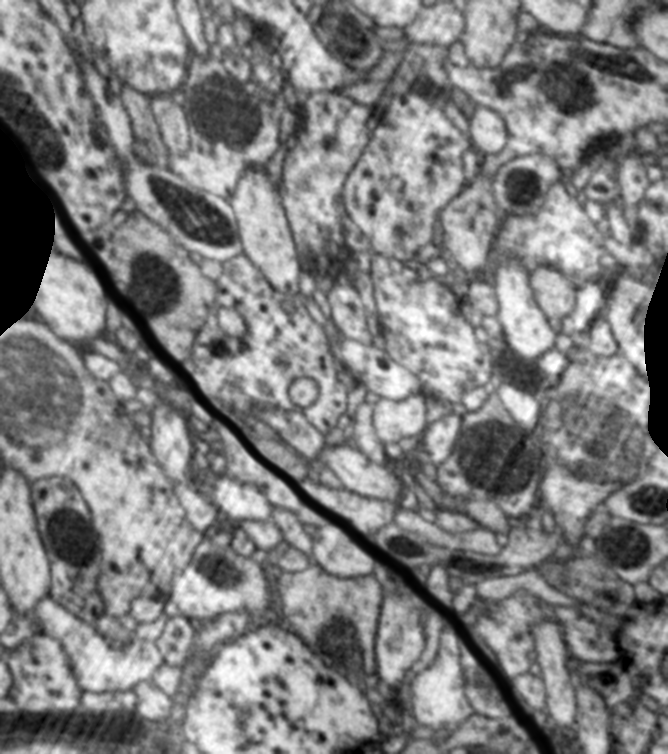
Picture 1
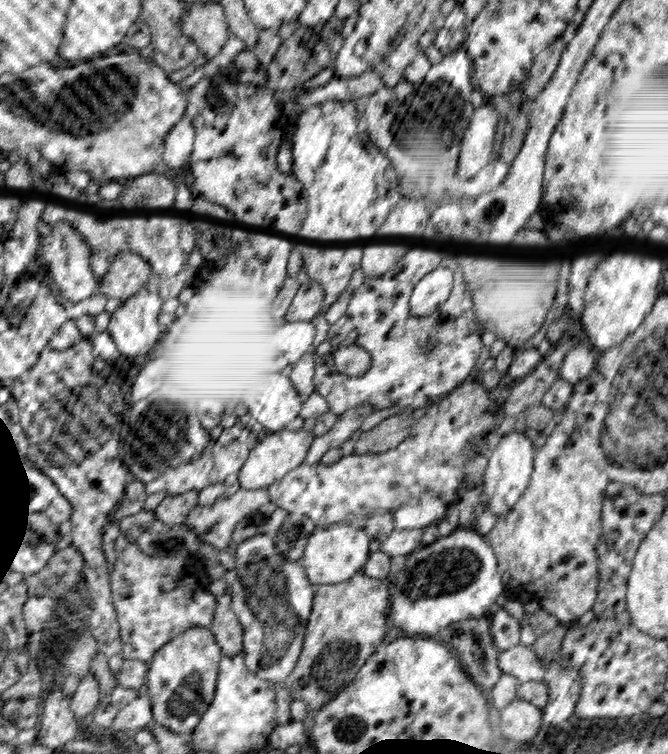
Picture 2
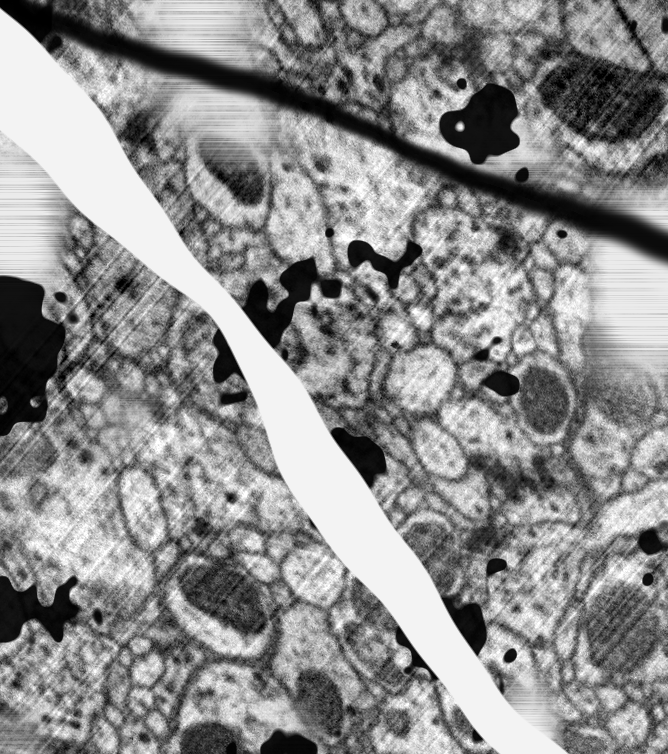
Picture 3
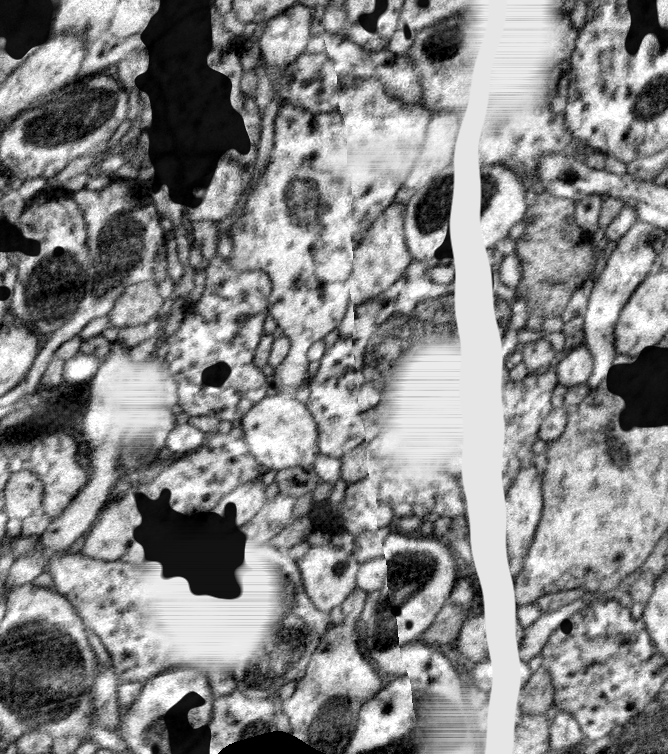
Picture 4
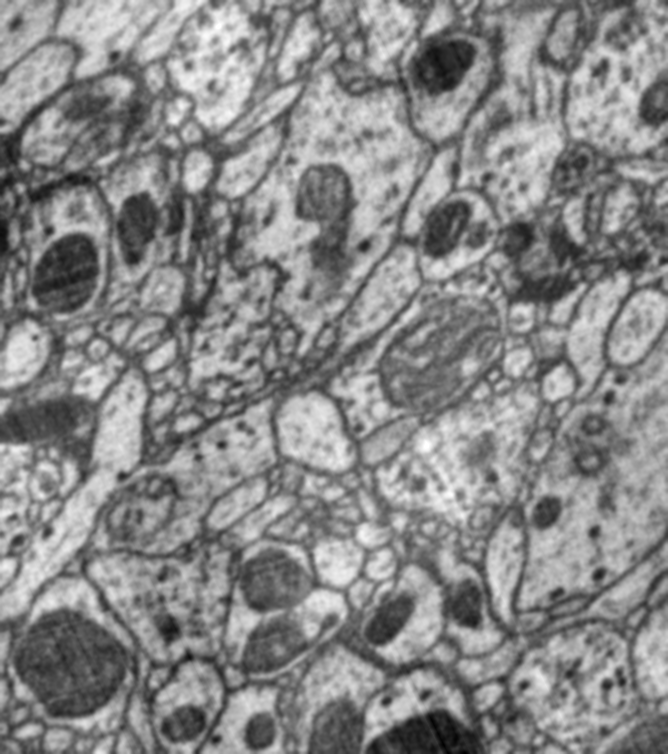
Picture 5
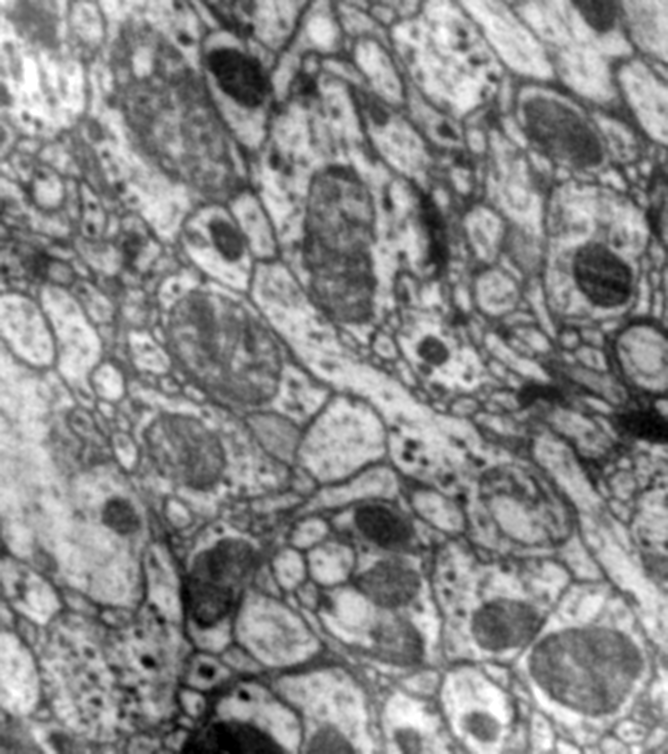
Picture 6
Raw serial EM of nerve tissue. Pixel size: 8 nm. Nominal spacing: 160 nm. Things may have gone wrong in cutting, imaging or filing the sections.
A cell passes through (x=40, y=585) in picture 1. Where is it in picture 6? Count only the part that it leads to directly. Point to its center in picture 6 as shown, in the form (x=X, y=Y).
(x=10, y=678)

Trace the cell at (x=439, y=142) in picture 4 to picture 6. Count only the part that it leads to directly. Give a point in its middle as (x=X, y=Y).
(x=251, y=221)

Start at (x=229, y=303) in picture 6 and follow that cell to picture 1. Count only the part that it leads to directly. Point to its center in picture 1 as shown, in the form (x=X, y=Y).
(x=254, y=371)

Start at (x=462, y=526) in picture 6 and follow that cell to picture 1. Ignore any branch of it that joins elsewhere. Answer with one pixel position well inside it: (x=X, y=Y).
(x=365, y=479)

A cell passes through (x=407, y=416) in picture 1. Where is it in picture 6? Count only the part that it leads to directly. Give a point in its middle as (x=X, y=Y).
(x=346, y=434)

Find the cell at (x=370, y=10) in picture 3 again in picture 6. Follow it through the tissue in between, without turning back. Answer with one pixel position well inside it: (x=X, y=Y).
(x=374, y=63)

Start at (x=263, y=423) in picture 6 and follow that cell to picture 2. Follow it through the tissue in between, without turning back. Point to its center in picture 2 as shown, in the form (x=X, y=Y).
(x=387, y=436)

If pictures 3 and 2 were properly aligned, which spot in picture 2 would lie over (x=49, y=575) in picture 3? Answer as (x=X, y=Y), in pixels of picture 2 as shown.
(x=604, y=562)

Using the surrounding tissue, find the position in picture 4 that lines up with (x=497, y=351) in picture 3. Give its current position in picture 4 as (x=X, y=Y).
(x=193, y=407)

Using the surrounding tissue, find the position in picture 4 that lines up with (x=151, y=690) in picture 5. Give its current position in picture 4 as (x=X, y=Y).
(x=129, y=704)

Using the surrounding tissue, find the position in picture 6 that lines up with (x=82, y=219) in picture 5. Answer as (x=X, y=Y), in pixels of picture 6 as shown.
(x=585, y=219)

